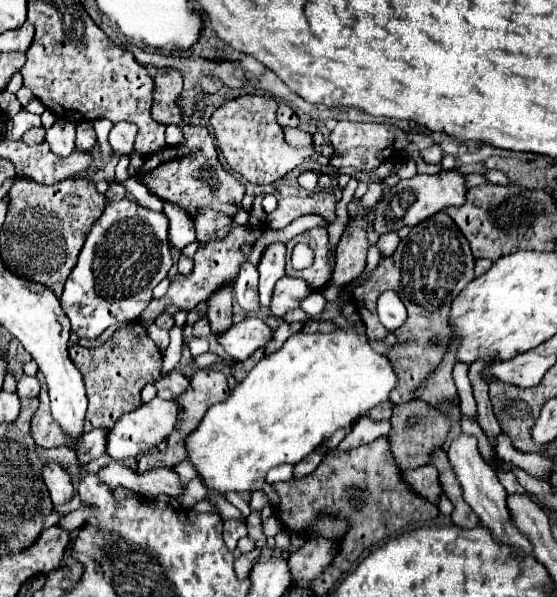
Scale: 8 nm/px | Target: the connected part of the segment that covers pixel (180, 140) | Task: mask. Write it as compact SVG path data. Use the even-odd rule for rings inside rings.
M168 125L165 131L165 140L168 146L178 146L184 143L184 136L178 126Z

